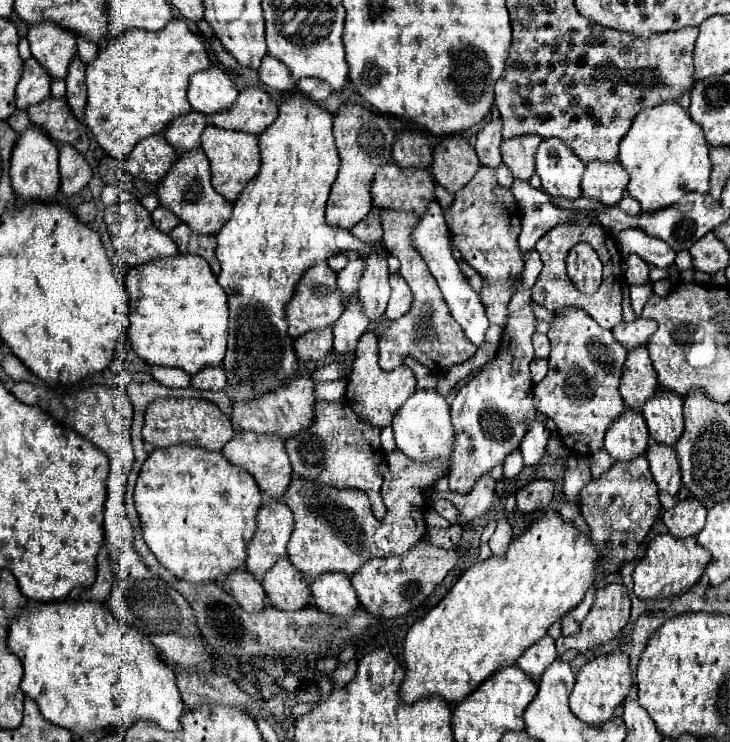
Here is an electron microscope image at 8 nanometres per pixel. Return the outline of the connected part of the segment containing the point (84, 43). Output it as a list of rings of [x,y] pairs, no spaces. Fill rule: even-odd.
[[[77,38],[77,44],[79,44],[79,58],[81,58],[83,66],[87,66],[89,62],[93,62],[97,58],[99,44],[95,44],[91,40],[85,40],[85,38]]]

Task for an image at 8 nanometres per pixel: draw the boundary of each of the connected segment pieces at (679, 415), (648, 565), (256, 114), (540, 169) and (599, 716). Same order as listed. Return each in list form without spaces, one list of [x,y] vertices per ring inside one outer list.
[[[657,390],[657,394],[645,404],[641,414],[655,442],[675,446],[675,442],[683,434],[683,398],[681,396],[669,390]]]
[[[659,534],[649,542],[645,558],[635,566],[633,592],[641,600],[661,600],[687,592],[703,576],[705,566],[711,562],[711,554],[691,538],[673,538],[671,534]]]
[[[245,88],[233,110],[225,114],[211,114],[209,122],[225,130],[241,130],[259,136],[277,118],[277,102],[261,88]]]
[[[557,138],[543,140],[537,150],[537,174],[541,178],[541,188],[553,198],[581,198],[581,176],[585,172],[585,164],[565,148],[565,142],[557,142]]]
[[[625,654],[593,658],[577,674],[577,682],[575,682],[575,688],[569,698],[571,712],[589,726],[603,726],[605,722],[609,722],[613,718],[615,708],[625,700],[631,686],[633,686],[633,678],[631,678],[631,670],[629,670],[629,658]]]

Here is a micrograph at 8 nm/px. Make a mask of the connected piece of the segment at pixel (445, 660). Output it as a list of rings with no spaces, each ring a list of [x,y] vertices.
[[[549,512],[533,522],[527,532],[517,536],[505,556],[491,556],[483,562],[475,562],[449,594],[409,628],[403,644],[405,680],[399,688],[401,702],[413,704],[427,696],[441,696],[445,702],[457,704],[491,674],[513,666],[529,646],[547,634],[553,622],[581,604],[585,592],[593,584],[597,558],[599,550],[587,534],[577,532],[571,522],[563,522],[557,512]]]

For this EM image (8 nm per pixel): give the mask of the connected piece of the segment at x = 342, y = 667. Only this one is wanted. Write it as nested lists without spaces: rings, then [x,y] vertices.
[[[351,659],[346,664],[339,664],[335,671],[332,673],[333,685],[338,687],[346,686],[355,676],[357,671],[357,661]]]

